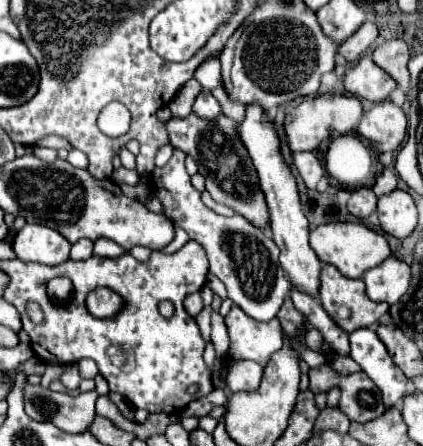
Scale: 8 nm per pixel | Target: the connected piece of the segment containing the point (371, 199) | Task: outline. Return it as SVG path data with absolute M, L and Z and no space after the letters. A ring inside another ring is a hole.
M368 187L354 189L352 197L348 199L348 211L358 219L366 219L368 215L372 215L376 211L376 195L374 195L374 191L368 189Z

